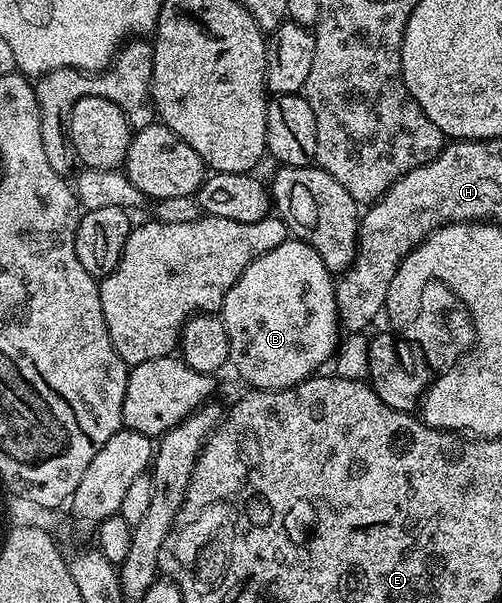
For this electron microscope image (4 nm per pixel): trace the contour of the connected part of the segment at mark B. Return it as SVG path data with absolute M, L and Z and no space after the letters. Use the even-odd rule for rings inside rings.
M288 240L277 244L265 256L253 260L241 272L237 284L229 288L223 301L221 317L229 336L230 365L256 390L284 390L312 377L323 365L334 359L341 341L339 309L335 300L336 279L325 268L325 260L317 256L309 244Z

